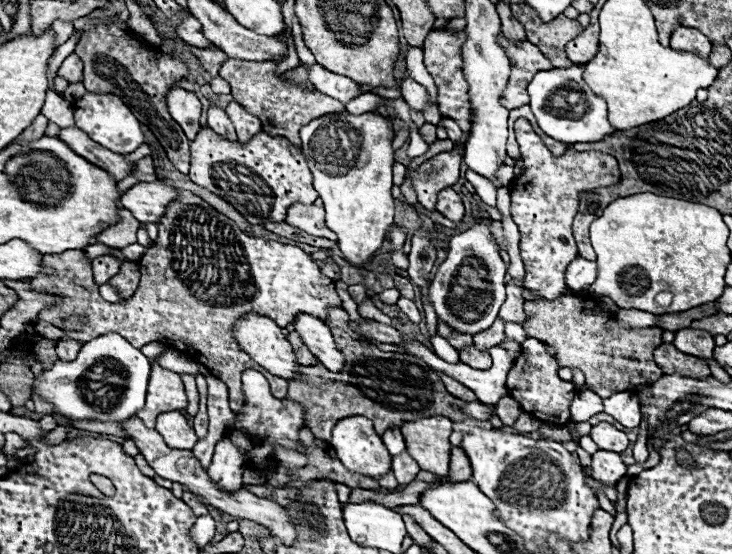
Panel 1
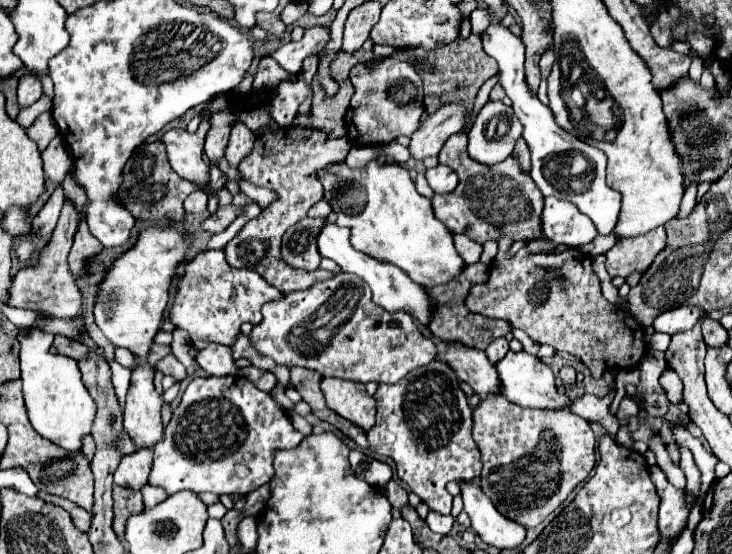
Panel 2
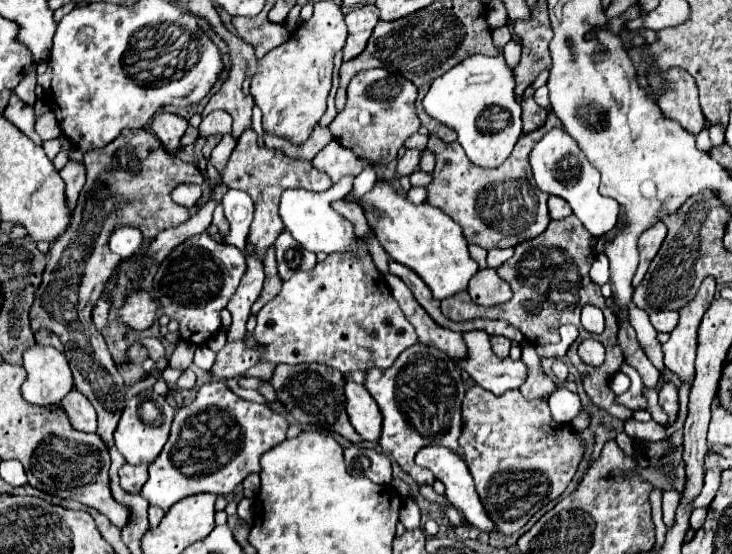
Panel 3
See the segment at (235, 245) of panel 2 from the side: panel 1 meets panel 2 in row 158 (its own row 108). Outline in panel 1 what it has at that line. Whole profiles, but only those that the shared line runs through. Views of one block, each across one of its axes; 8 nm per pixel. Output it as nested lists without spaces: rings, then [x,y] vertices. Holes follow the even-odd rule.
[[[224,60],[224,66],[220,68],[220,78],[224,78],[232,86],[232,96],[244,110],[250,114],[256,114],[262,120],[262,130],[270,136],[284,136],[292,144],[300,146],[298,130],[300,126],[308,124],[312,118],[318,118],[322,114],[330,112],[344,112],[344,104],[318,92],[308,90],[306,86],[292,86],[284,74],[278,74],[278,68],[274,62],[240,62],[240,60]]]

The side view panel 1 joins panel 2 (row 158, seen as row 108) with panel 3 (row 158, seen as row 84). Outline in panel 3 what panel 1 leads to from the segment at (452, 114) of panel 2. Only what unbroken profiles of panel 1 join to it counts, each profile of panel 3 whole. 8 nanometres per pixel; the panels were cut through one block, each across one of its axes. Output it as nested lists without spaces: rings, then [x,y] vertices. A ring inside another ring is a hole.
[[[414,148],[414,150],[406,150],[406,154],[398,160],[398,166],[396,166],[398,178],[400,178],[402,174],[412,174],[412,172],[418,168],[420,158],[422,158],[422,152],[424,152],[424,150],[418,150],[418,148]]]

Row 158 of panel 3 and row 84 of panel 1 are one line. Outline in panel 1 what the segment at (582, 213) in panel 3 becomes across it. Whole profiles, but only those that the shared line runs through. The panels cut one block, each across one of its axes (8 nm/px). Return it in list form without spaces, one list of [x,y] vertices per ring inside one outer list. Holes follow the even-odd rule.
[[[572,64],[570,68],[554,68],[538,72],[532,82],[528,84],[530,94],[530,108],[540,124],[540,128],[552,136],[558,142],[564,144],[578,144],[578,142],[600,142],[608,134],[614,134],[618,128],[614,128],[606,118],[606,102],[596,96],[590,86],[584,82],[582,64]],[[584,102],[586,112],[582,116],[576,116],[572,108]]]

